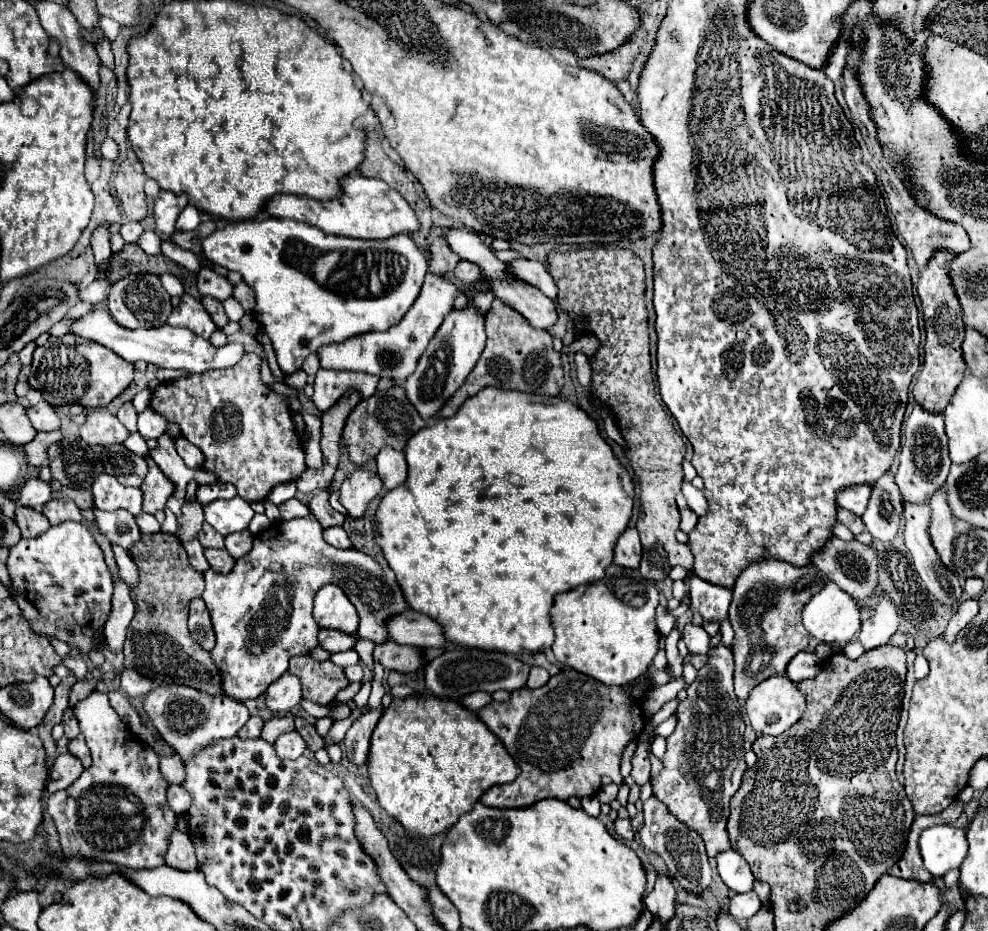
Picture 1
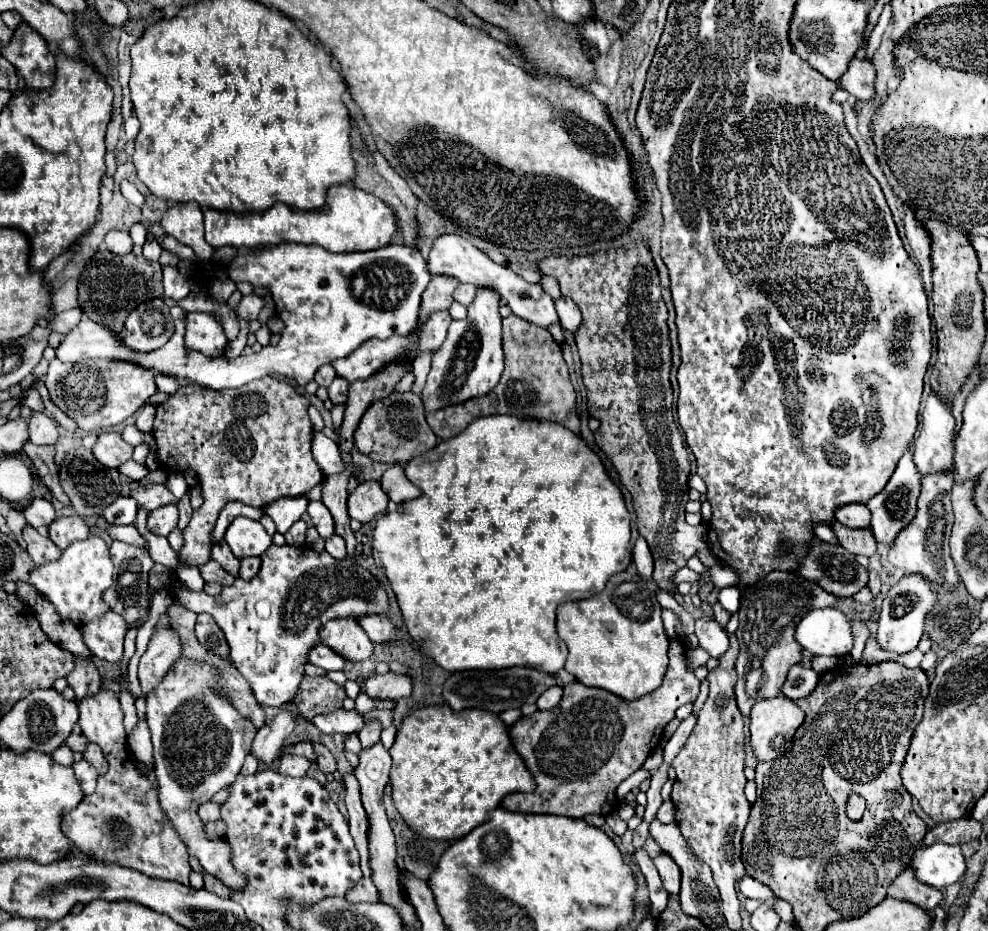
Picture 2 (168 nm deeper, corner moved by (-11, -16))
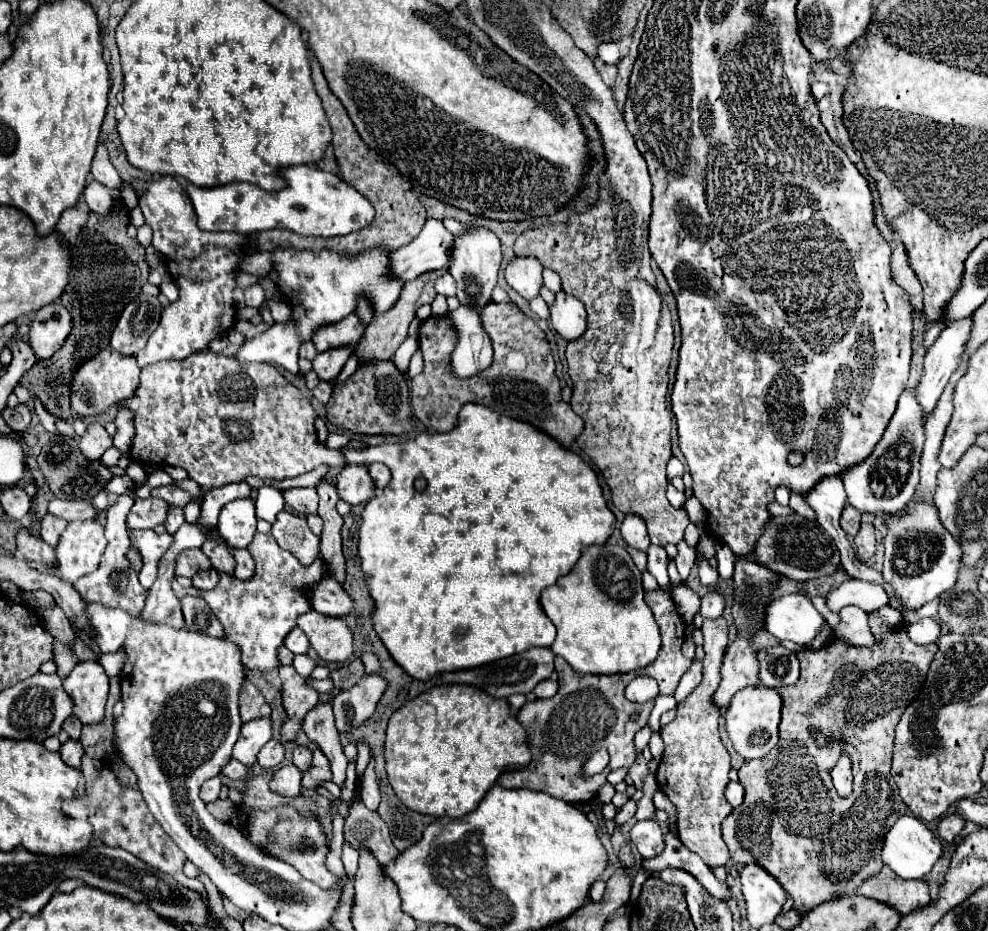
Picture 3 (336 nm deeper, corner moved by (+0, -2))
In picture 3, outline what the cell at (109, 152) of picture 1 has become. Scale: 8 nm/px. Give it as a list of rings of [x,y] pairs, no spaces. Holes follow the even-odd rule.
[[[98,144],[98,150],[96,150],[96,156],[94,156],[94,162],[92,162],[92,176],[108,186],[108,188],[114,188],[114,190],[122,190],[122,184],[124,180],[120,178],[118,170],[112,166],[110,158],[108,158],[108,152],[106,152],[106,146],[104,144]]]

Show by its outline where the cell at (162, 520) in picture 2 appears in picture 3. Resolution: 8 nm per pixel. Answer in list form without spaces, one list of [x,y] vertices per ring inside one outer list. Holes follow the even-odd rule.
[[[146,498],[146,500],[136,500],[128,518],[126,526],[128,530],[152,530],[158,524],[164,524],[168,514],[168,504],[160,498]]]

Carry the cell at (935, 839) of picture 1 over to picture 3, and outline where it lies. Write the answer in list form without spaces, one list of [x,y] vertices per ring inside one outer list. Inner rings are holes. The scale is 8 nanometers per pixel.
[[[904,814],[896,820],[896,824],[890,828],[890,832],[884,840],[882,862],[886,866],[890,866],[900,878],[924,878],[932,870],[932,866],[936,864],[940,854],[942,854],[942,844],[932,834],[932,830],[928,830],[924,826],[924,822],[918,820],[916,816]]]

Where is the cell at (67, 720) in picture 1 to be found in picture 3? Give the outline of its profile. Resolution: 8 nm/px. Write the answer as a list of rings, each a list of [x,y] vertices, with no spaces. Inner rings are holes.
[[[72,716],[72,718],[68,718],[68,720],[64,722],[62,730],[64,730],[70,738],[76,738],[76,740],[78,740],[78,738],[80,738],[80,732],[82,732],[82,722]]]

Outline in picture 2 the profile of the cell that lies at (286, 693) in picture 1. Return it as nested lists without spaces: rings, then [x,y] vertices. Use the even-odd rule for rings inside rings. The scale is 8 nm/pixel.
[[[291,710],[279,712],[267,726],[259,728],[251,752],[255,752],[259,760],[271,764],[279,756],[279,750],[283,748],[283,740],[295,730],[295,726],[297,722]]]

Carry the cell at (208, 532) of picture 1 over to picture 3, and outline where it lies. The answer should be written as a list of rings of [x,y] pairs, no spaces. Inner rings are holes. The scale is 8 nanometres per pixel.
[[[204,542],[200,548],[212,562],[212,568],[222,572],[222,574],[232,574],[234,572],[234,556],[232,556],[232,548],[228,546],[216,546],[216,542]]]

